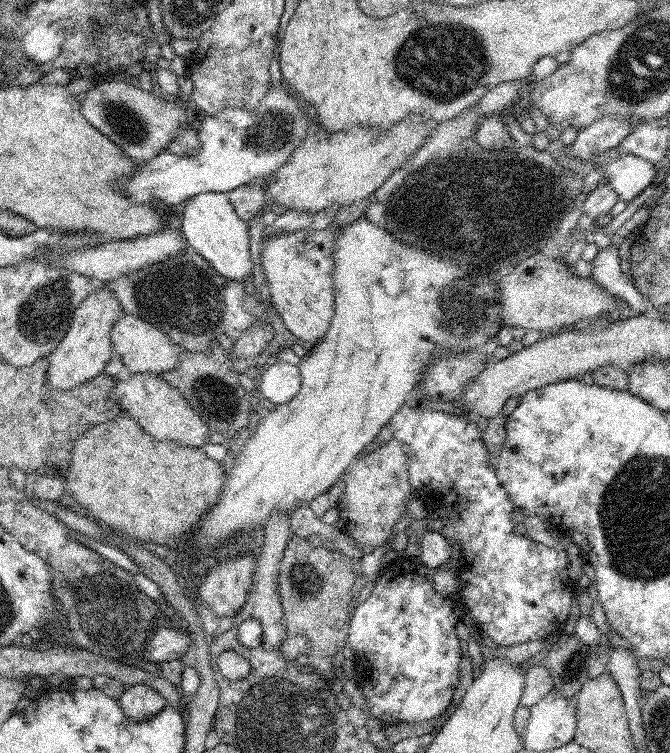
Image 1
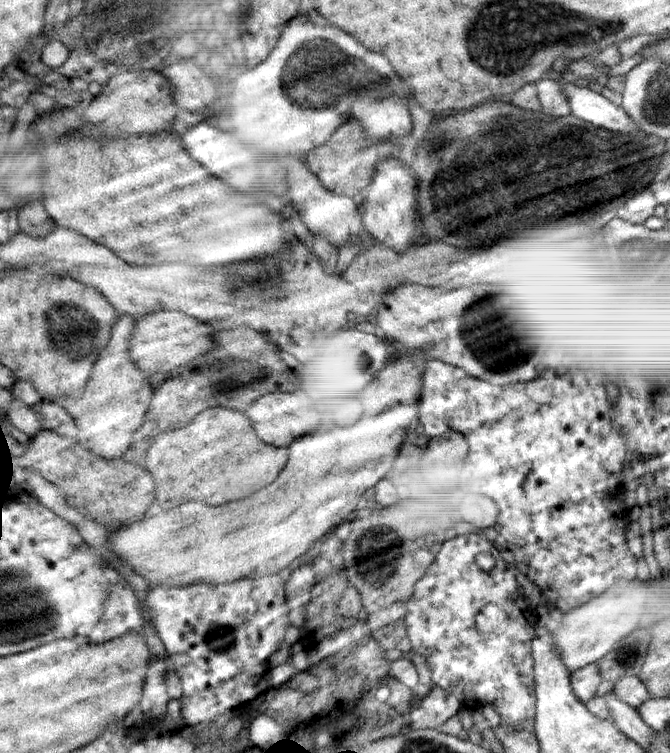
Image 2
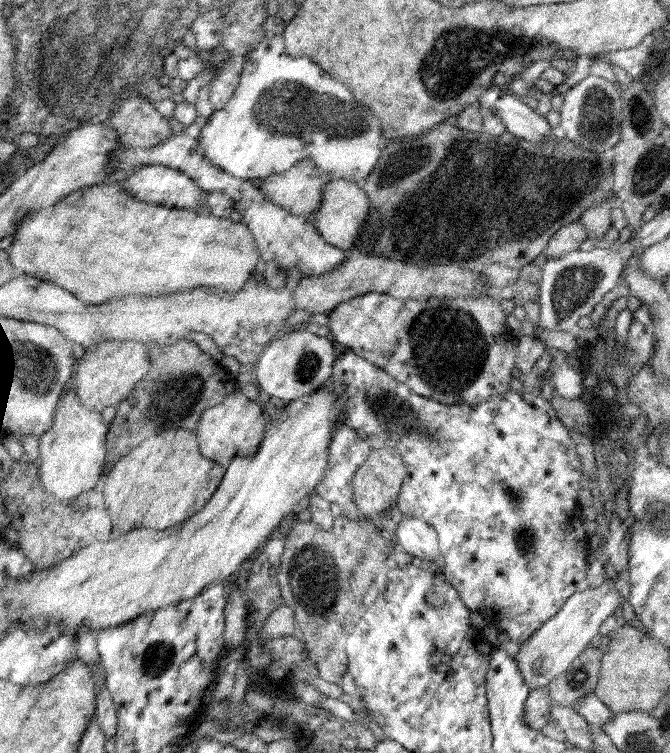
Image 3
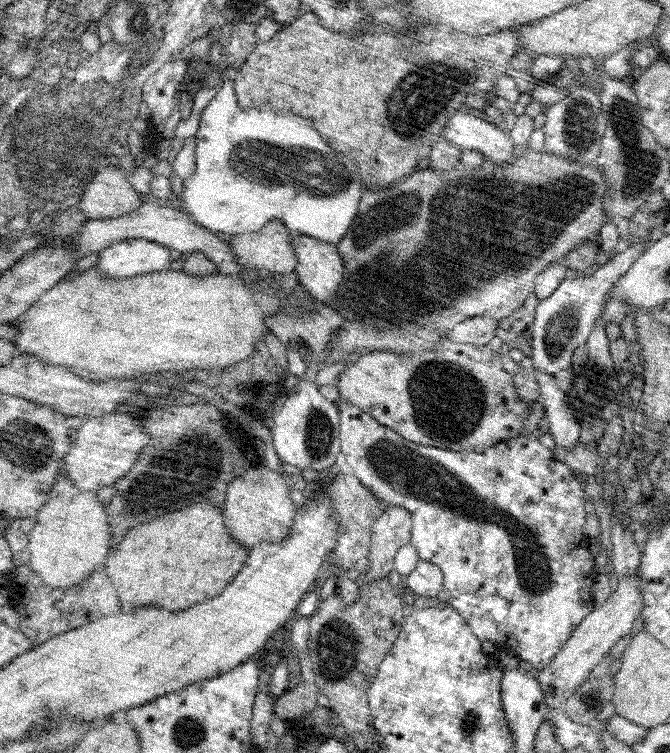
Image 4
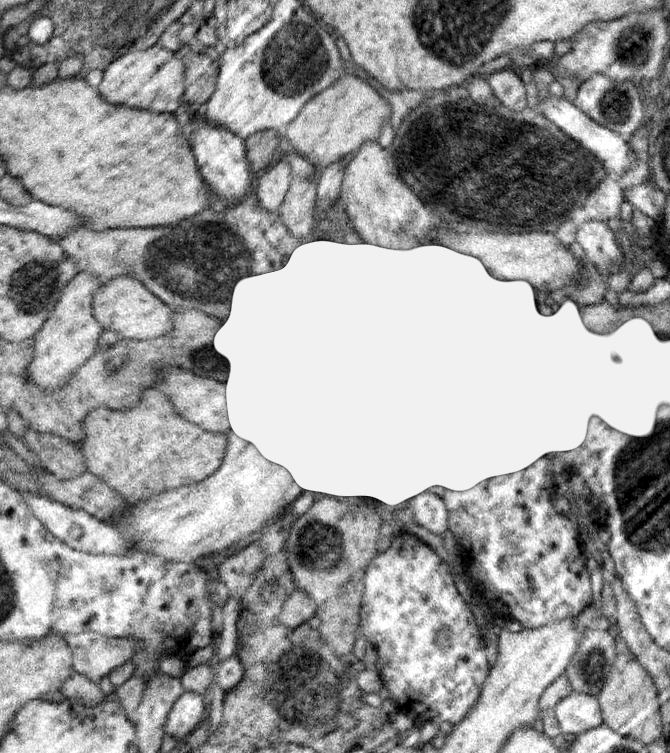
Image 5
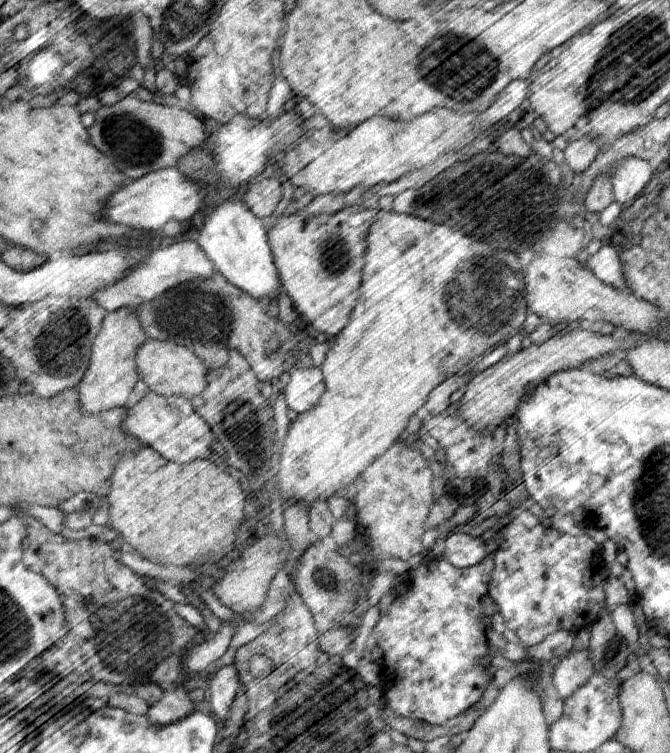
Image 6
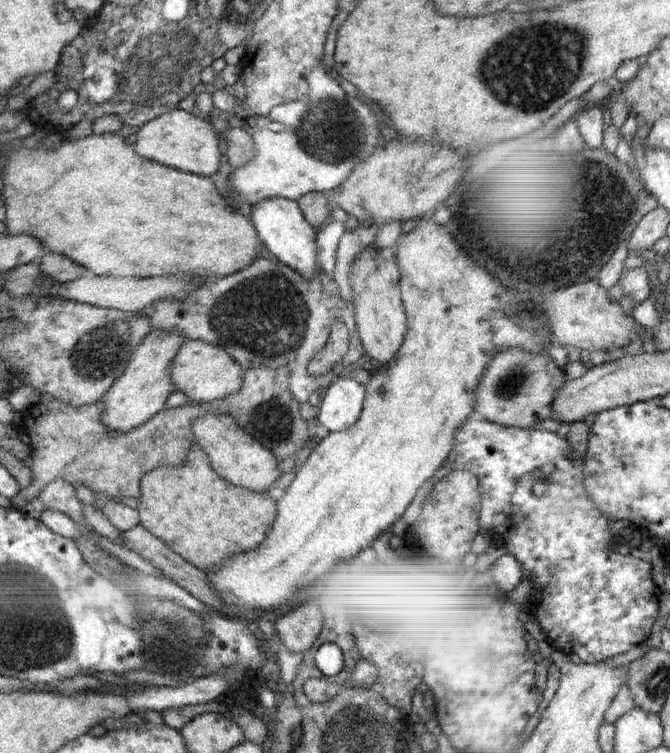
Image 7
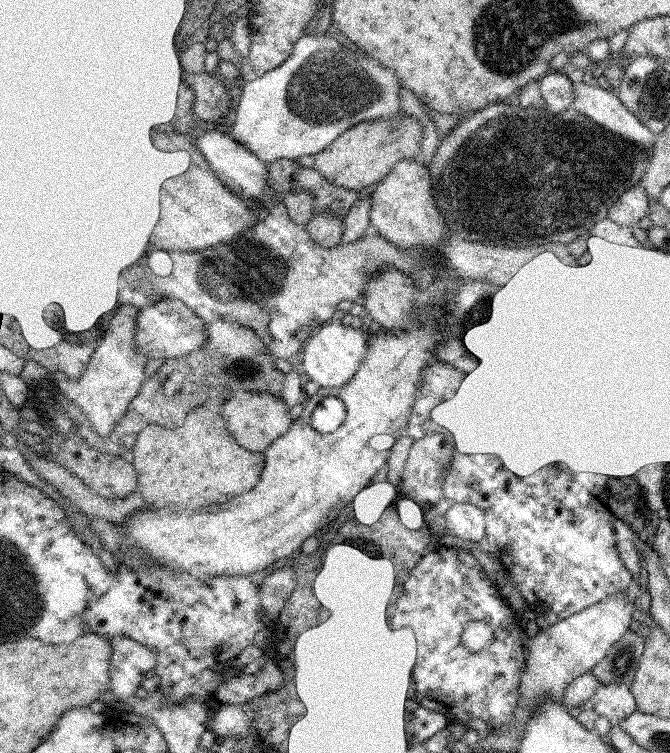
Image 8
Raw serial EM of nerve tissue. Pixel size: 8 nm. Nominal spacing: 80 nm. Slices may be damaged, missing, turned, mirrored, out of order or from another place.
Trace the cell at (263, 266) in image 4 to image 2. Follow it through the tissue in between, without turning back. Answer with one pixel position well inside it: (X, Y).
(348, 165)

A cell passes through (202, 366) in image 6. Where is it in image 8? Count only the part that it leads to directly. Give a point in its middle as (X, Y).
(170, 329)

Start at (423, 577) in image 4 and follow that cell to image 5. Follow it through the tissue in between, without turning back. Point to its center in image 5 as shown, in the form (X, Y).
(431, 512)

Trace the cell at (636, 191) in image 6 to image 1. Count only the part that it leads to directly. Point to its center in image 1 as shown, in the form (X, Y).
(629, 174)

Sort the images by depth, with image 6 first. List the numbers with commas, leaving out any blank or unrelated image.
6, 1, 7, 5, 8, 2, 3, 4

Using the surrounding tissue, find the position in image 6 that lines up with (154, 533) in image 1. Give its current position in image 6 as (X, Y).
(179, 554)

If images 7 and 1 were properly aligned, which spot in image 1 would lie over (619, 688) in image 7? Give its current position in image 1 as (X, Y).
(534, 677)

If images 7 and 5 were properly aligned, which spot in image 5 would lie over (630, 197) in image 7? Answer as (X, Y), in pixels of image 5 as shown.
(576, 163)

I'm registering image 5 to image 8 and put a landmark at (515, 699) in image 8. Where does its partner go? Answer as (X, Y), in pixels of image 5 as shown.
(481, 706)

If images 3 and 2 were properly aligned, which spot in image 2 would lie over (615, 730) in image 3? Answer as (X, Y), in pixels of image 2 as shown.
(656, 714)

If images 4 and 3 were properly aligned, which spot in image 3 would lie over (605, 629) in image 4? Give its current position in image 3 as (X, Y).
(591, 608)

